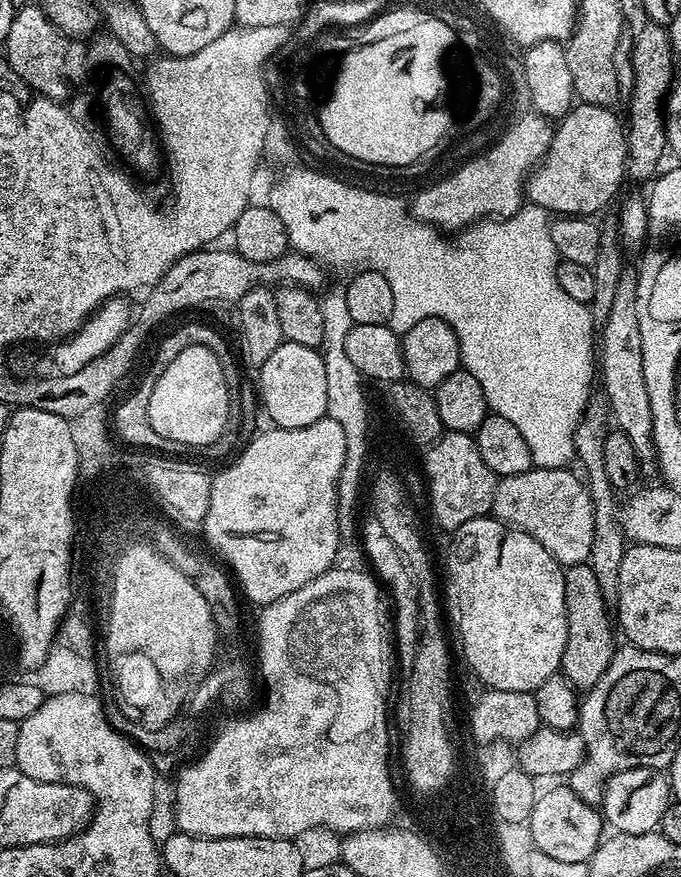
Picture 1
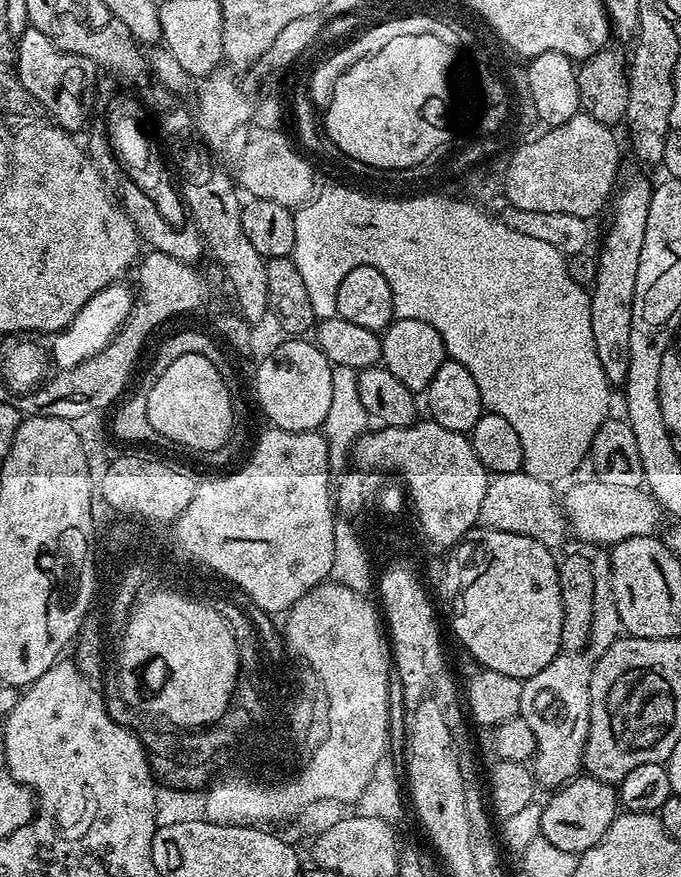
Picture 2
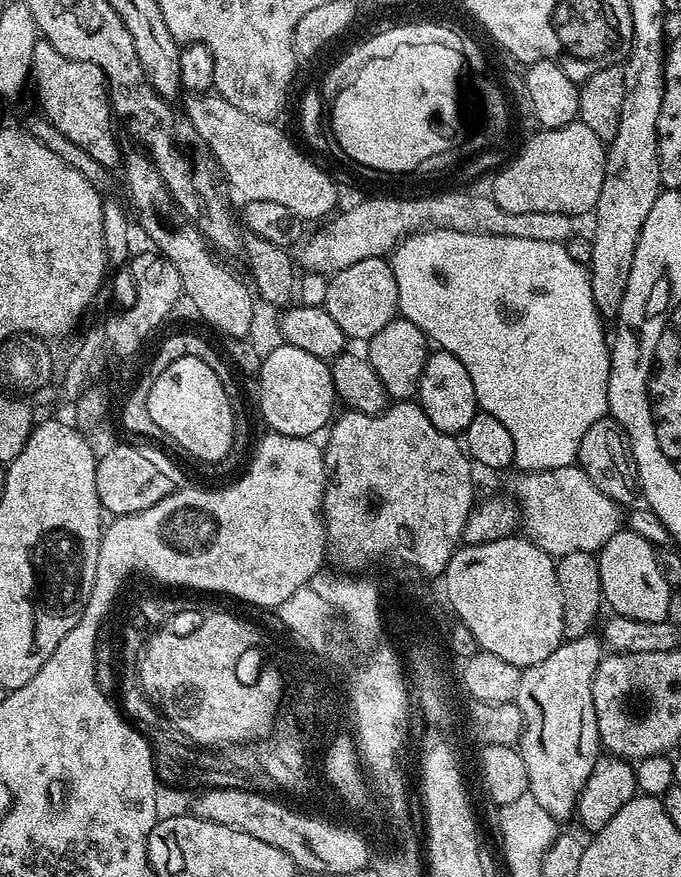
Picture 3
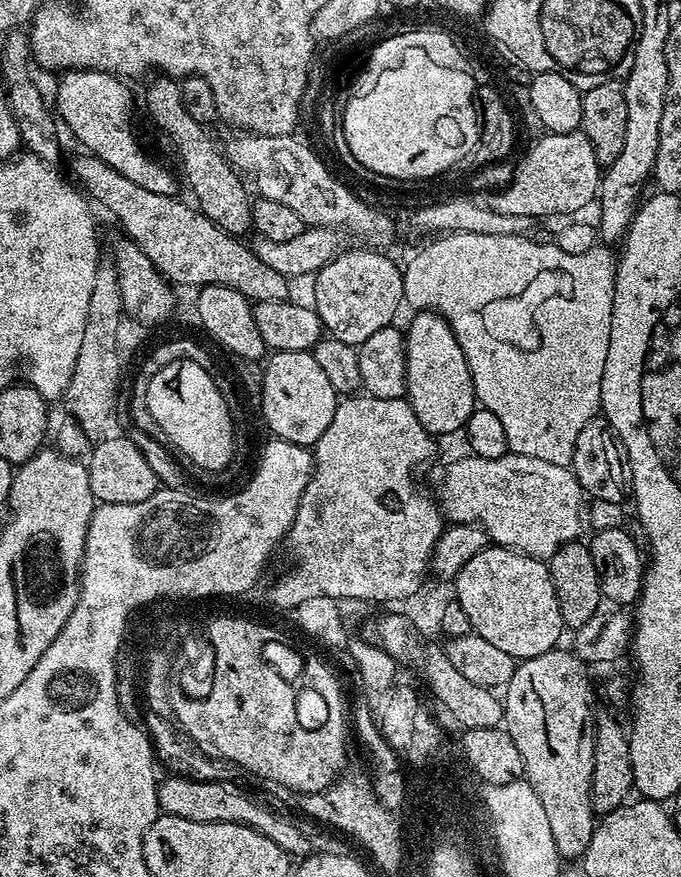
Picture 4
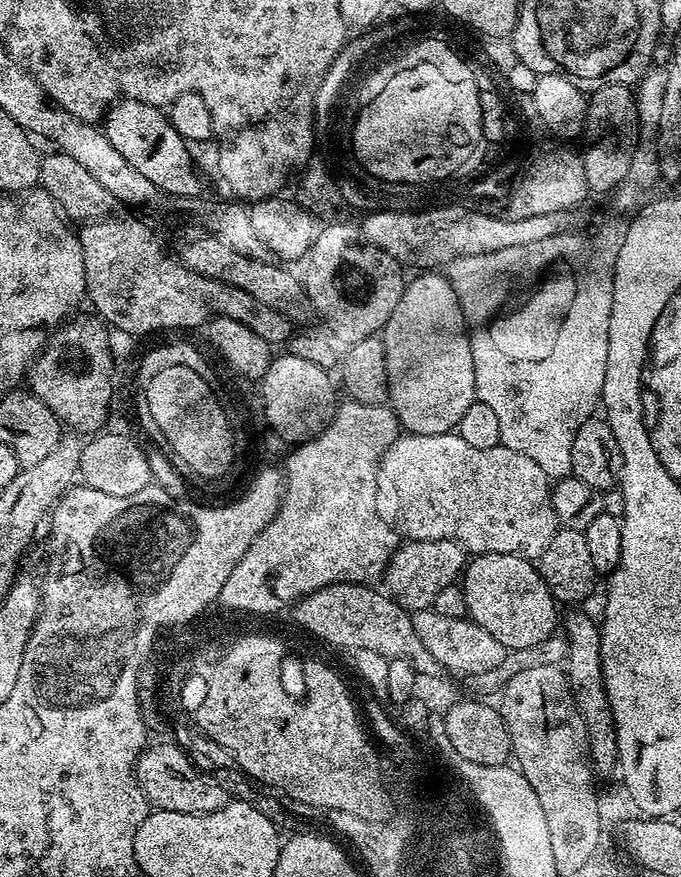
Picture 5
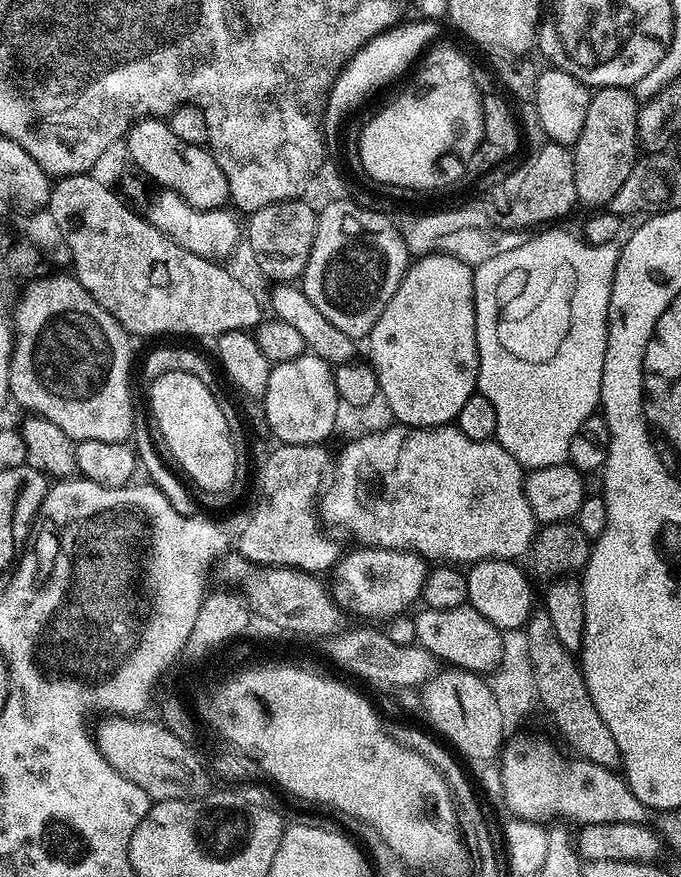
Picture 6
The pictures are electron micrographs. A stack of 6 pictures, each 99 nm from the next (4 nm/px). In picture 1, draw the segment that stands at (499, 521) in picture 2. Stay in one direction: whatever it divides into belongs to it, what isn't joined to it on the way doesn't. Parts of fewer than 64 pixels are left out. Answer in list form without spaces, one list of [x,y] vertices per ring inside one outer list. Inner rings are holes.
[[[538,468],[497,479],[491,515],[509,528],[530,534],[564,568],[583,564],[594,543],[594,506],[588,485],[567,468]]]

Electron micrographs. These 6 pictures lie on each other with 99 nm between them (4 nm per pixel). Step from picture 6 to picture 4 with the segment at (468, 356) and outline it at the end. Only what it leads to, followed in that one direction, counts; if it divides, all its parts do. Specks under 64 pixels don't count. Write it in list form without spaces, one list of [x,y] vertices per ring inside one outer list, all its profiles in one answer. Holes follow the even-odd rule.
[[[420,310],[409,322],[404,332],[404,349],[406,350],[406,382],[408,391],[406,399],[414,410],[418,422],[433,437],[448,436],[465,427],[470,414],[478,406],[476,391],[470,378],[470,366],[454,330],[447,320],[438,312]]]

